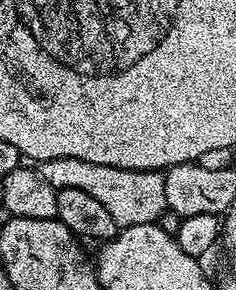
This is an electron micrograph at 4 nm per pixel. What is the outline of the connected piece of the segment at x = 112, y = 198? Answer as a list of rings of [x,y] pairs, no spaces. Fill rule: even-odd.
[[[56,157],[52,161],[38,163],[36,170],[40,178],[55,189],[84,189],[84,193],[96,197],[96,201],[108,209],[112,221],[116,221],[119,228],[157,223],[168,209],[164,191],[166,177],[162,171],[120,169],[112,165],[80,161],[76,157]]]

